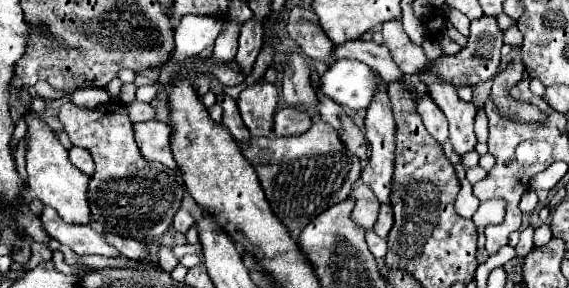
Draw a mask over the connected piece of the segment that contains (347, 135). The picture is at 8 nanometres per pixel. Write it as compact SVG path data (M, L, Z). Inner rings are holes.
M340 113L340 123L342 123L342 143L348 147L348 151L356 153L360 159L366 157L366 139L362 131L356 127L352 115Z

